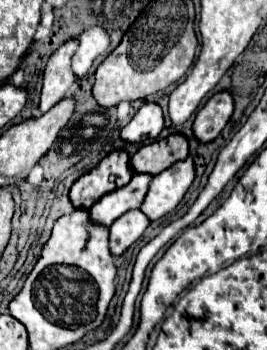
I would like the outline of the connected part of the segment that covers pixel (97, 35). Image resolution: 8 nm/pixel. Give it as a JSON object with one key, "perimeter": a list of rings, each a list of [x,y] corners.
{"perimeter":[[[102,27],[86,29],[80,35],[80,47],[72,57],[72,71],[74,71],[76,79],[82,79],[88,75],[88,71],[96,63],[96,59],[106,55],[108,45],[110,45],[110,37],[108,37],[108,31]]]}

